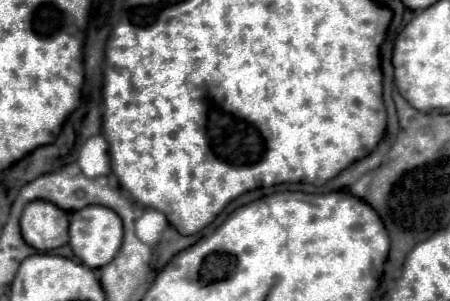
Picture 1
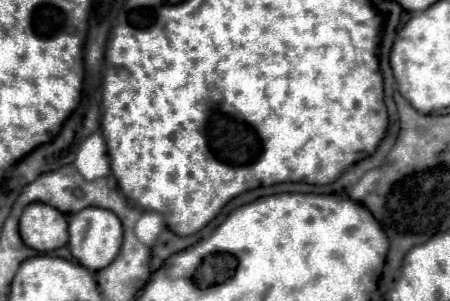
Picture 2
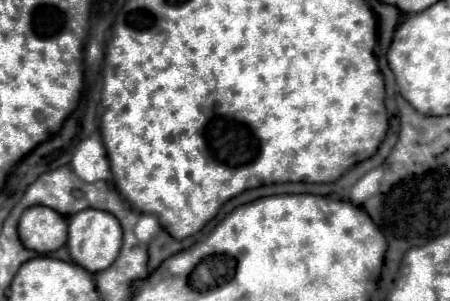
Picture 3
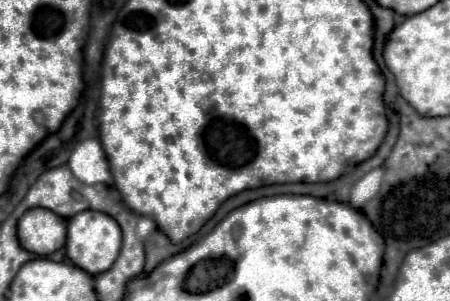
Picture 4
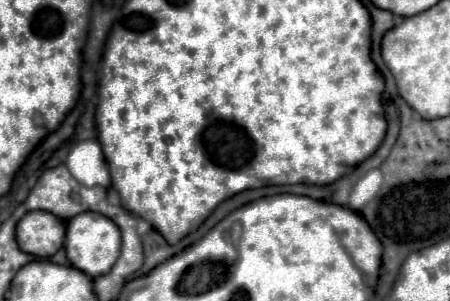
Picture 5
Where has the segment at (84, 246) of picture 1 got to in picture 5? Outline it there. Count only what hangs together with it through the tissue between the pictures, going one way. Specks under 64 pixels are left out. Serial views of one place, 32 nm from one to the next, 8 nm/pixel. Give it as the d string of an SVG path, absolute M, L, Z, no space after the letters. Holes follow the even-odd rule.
M82 212L82 214L74 216L72 220L68 220L64 248L66 248L68 260L74 268L88 274L90 278L104 276L110 272L110 268L114 266L114 262L120 256L120 230L116 228L116 224L112 224L112 220L108 220L102 214Z

